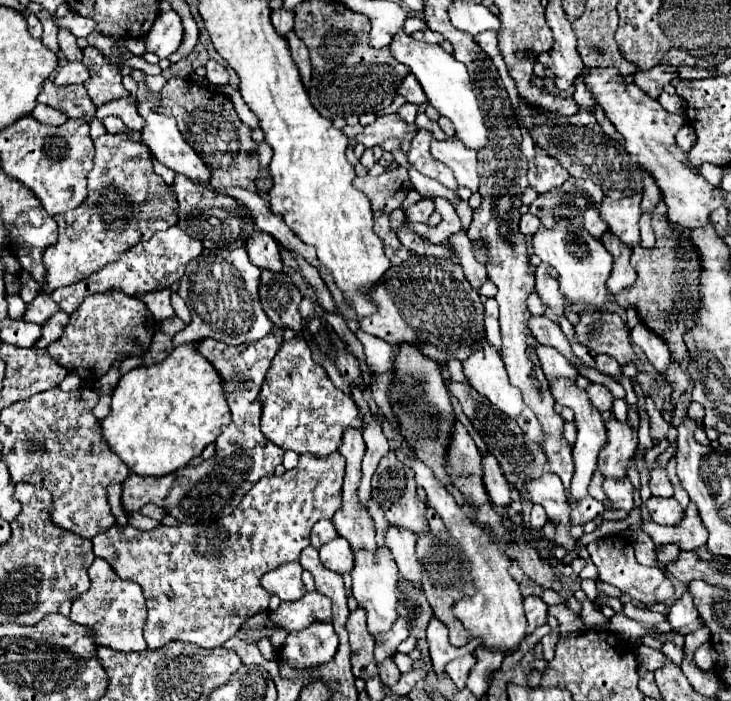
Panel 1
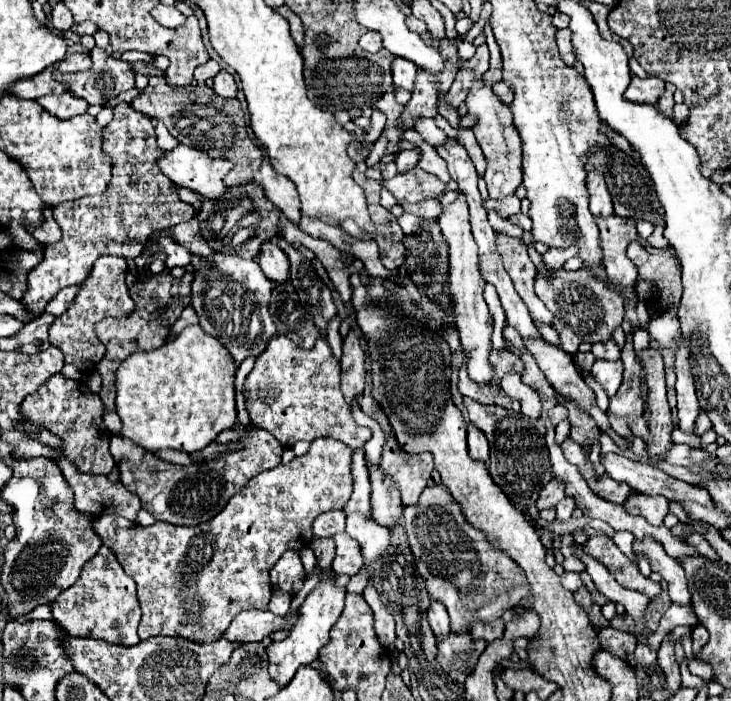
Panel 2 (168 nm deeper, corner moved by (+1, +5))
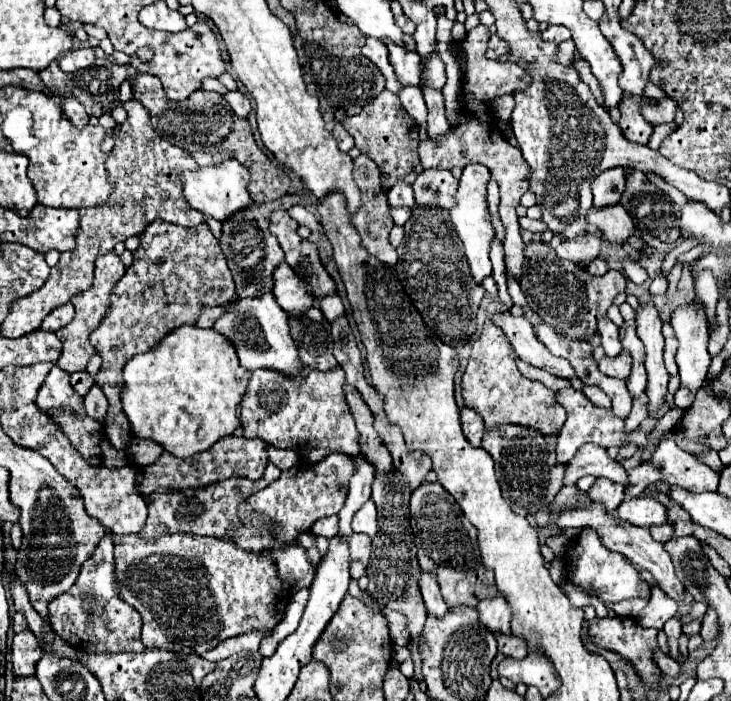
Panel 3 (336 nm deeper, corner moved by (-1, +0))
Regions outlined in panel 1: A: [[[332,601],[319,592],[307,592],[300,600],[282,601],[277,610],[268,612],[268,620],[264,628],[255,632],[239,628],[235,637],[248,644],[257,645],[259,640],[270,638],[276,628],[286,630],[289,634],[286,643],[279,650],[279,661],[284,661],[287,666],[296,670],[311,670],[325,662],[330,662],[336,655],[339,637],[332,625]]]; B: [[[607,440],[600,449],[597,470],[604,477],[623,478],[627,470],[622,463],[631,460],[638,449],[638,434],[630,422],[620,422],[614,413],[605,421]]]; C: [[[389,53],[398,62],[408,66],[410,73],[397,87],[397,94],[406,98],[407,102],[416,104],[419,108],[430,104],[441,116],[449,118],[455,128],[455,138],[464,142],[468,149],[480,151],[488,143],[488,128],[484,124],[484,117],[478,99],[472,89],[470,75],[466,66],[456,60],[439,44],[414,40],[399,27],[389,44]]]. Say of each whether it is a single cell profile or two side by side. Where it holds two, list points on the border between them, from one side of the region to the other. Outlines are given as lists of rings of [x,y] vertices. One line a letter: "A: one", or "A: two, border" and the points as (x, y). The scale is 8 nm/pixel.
A: two, border (330, 621), (312, 621), (303, 629), (289, 633)
B: one
C: two, border (410, 73), (423, 89), (428, 103)

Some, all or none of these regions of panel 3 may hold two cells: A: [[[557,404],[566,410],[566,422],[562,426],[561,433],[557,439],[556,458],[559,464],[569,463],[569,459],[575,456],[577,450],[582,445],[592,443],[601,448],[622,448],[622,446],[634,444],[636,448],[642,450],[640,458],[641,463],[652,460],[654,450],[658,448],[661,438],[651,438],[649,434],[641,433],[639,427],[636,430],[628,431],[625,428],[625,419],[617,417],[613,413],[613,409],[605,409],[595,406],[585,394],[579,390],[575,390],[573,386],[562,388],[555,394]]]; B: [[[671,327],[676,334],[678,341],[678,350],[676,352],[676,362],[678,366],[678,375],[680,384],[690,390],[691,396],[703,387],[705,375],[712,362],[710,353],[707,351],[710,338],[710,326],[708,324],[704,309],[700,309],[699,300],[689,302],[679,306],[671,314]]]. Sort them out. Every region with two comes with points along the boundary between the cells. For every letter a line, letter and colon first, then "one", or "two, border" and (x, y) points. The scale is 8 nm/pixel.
A: one
B: one

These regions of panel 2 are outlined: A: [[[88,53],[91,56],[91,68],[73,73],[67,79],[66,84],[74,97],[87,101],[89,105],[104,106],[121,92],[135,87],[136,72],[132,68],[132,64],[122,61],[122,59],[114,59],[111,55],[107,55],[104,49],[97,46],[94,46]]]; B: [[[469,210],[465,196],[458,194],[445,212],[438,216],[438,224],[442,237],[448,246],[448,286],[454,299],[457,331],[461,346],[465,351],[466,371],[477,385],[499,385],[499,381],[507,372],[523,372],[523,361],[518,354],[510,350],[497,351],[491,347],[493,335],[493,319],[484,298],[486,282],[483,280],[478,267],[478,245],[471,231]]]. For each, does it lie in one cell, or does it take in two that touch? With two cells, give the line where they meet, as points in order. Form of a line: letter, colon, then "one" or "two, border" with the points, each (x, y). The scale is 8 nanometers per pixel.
A: one
B: two, border (492, 348), (488, 359), (494, 366), (499, 380)

